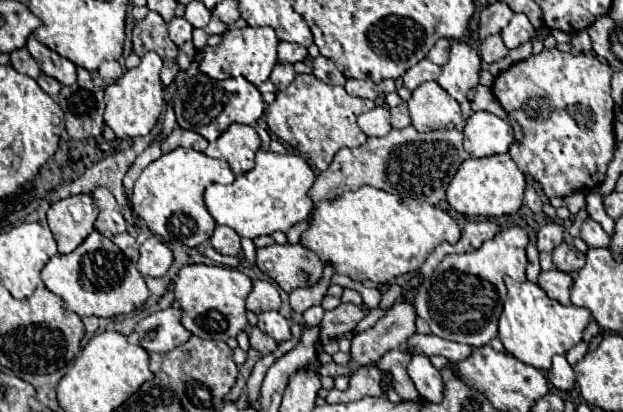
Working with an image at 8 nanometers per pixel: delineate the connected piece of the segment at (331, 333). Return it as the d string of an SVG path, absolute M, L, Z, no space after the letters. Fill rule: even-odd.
M340 305L332 311L324 313L324 319L320 323L320 337L322 339L338 339L356 327L356 323L366 315L368 311L364 305Z

